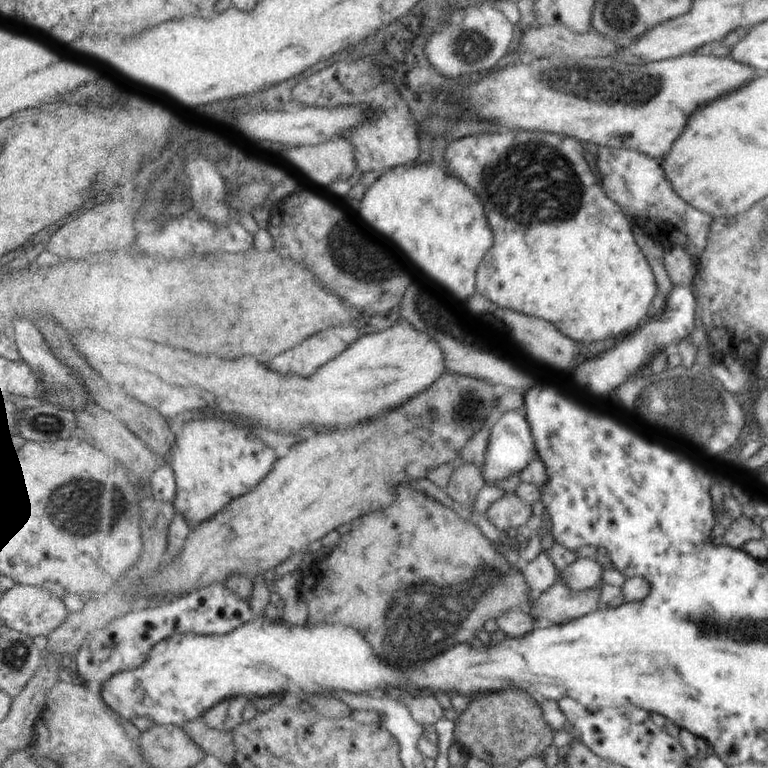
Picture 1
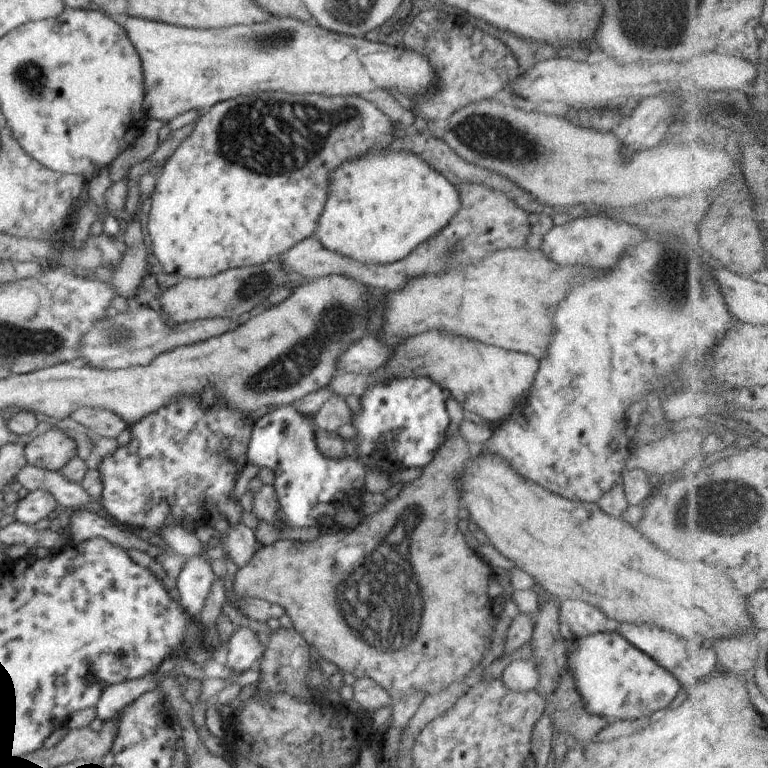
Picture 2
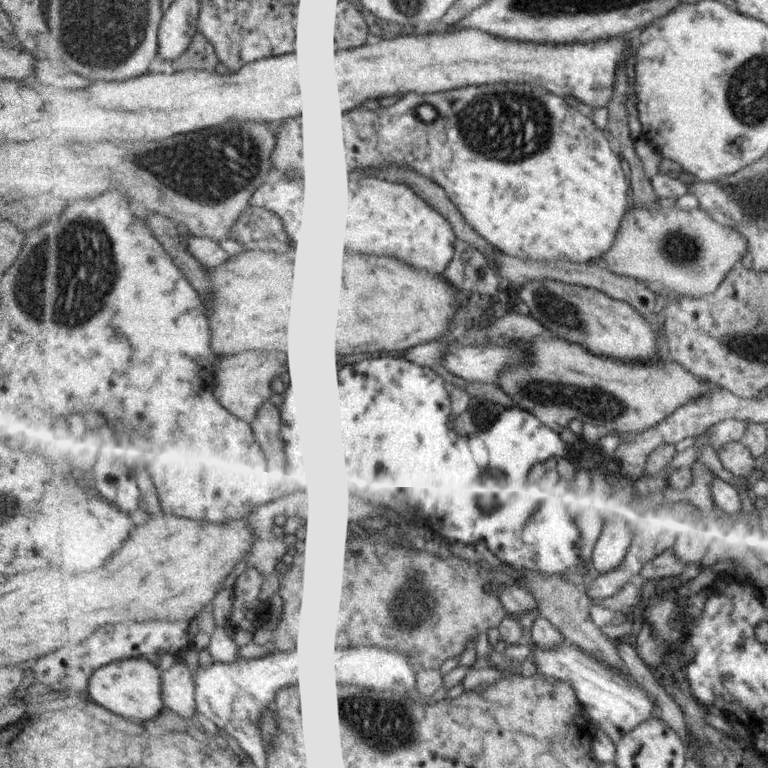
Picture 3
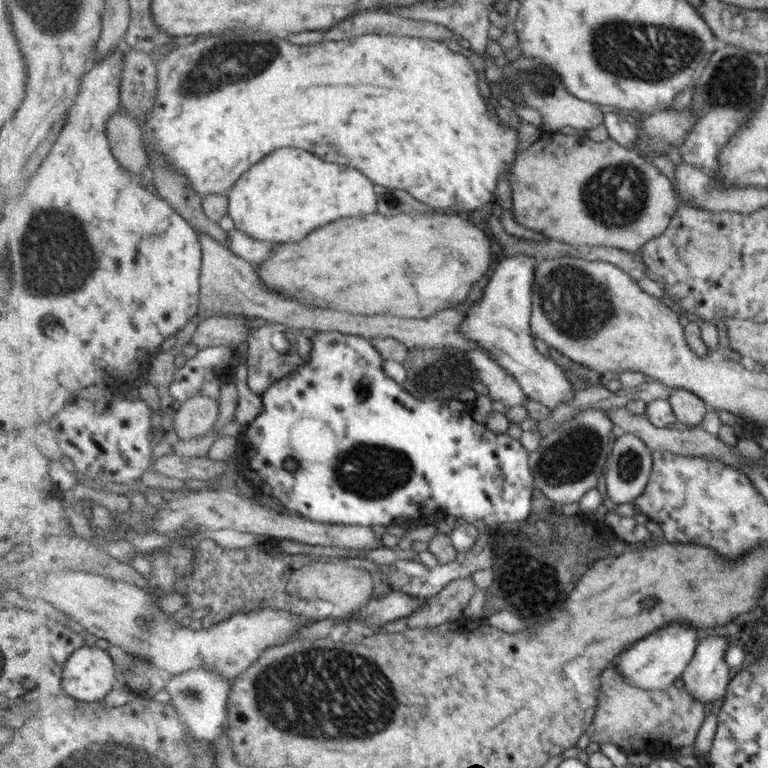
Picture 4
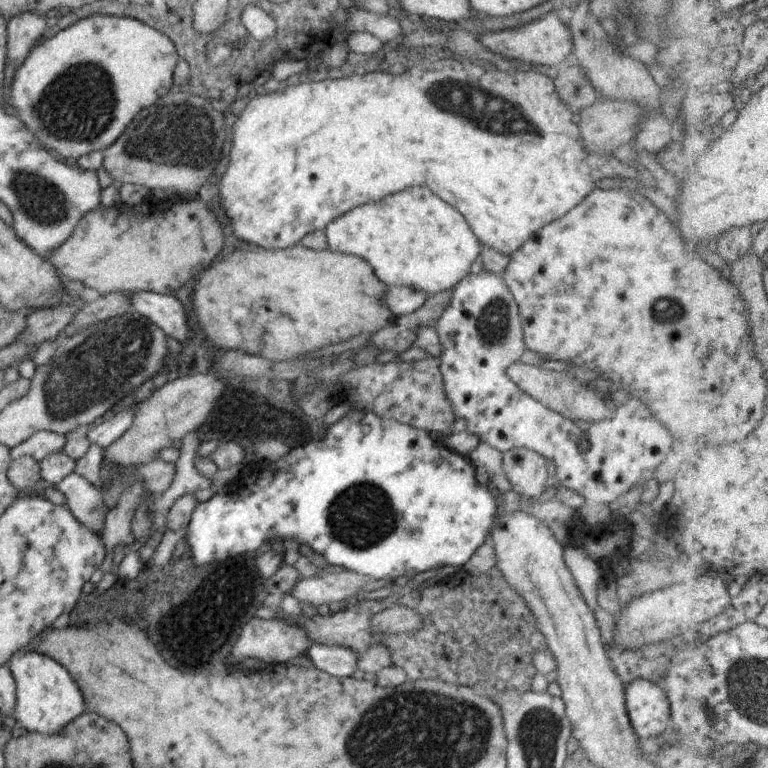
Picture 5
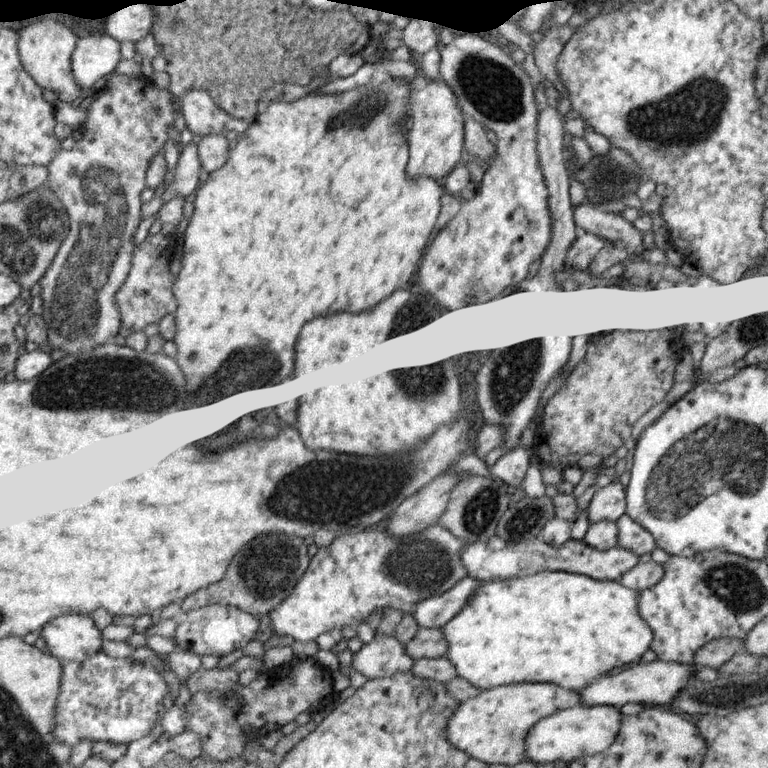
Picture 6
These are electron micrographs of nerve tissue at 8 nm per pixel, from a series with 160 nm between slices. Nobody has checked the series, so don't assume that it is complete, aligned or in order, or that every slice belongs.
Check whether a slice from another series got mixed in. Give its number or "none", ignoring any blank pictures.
6

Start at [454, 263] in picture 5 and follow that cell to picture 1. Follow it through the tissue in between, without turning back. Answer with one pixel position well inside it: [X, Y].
[415, 229]

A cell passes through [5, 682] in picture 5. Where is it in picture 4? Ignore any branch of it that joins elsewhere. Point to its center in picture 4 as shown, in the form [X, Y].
[708, 676]

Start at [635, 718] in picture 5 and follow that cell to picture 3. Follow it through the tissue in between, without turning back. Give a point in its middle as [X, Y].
[134, 689]

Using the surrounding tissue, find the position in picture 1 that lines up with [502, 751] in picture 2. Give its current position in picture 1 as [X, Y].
[281, 765]

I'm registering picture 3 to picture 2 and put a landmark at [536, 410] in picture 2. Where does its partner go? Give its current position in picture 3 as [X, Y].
[200, 408]

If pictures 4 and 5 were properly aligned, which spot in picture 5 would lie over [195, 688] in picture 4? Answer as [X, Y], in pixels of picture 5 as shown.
[539, 718]

